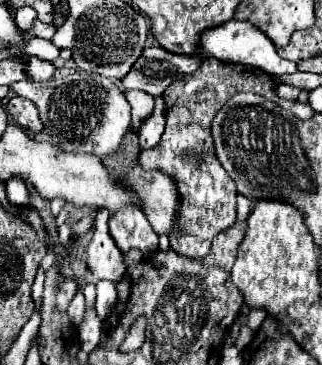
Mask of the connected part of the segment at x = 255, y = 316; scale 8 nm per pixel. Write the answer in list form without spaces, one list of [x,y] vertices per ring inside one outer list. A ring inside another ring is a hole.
[[[254,309],[251,310],[250,313],[237,324],[239,328],[248,326],[249,328],[252,328],[254,332],[256,332],[261,327],[261,324],[267,316],[266,311],[263,309]]]

